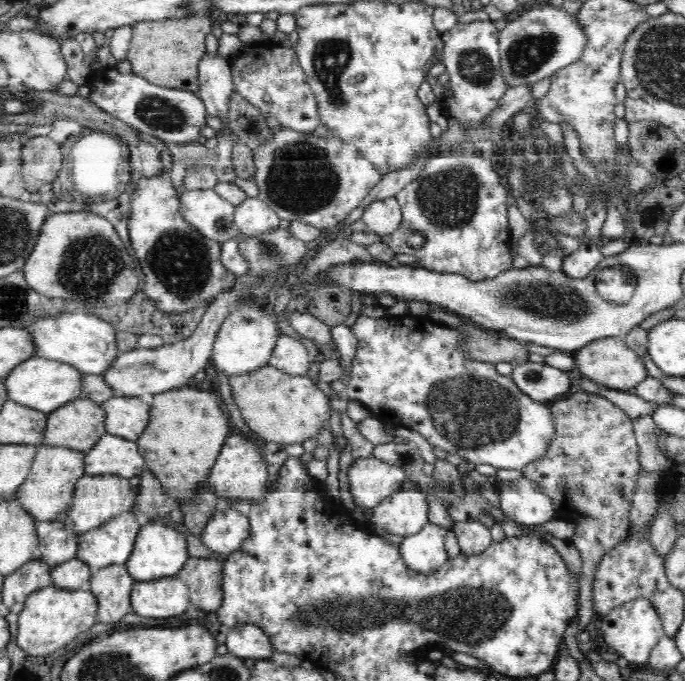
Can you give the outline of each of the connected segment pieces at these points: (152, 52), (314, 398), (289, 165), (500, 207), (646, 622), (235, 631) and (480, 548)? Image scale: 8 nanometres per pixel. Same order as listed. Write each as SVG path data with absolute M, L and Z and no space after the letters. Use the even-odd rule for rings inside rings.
M192 13L186 17L165 17L164 20L140 20L133 25L130 50L126 55L132 73L143 77L154 85L170 89L199 92L199 64L206 56L206 35L212 25L219 24L215 17Z
M264 366L252 374L229 378L233 398L249 428L270 442L287 445L314 436L330 418L330 403L310 377L294 376Z
M282 126L280 130L272 130L272 140L253 152L256 166L254 182L258 185L257 197L275 210L280 219L299 221L306 226L319 229L332 228L340 225L370 194L370 191L380 182L383 175L376 170L369 160L350 144L342 143L340 139L320 138L314 134L300 133Z
M462 148L436 154L427 160L417 178L406 184L395 197L401 207L402 224L392 234L381 236L381 242L394 254L416 256L415 262L420 263L422 268L460 273L474 281L488 280L513 267L510 256L512 236L508 224L508 208L513 197L508 194L490 158ZM412 232L426 238L426 246L422 250L412 250L406 246L406 238Z
M638 597L616 605L616 608L612 609L602 620L601 635L604 644L610 651L626 658L629 663L646 663L654 647L665 636L654 603L649 598Z
M244 624L227 630L226 633L225 644L228 652L232 655L242 659L272 658L272 646L260 628L254 627L252 624Z
M478 519L457 522L450 529L454 531L460 551L464 554L484 553L494 542L490 529L481 524Z

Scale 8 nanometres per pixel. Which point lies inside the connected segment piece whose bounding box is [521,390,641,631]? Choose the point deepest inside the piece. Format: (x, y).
(590, 471)

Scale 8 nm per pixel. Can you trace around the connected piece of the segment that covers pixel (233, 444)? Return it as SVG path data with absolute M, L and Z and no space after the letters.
M230 436L219 452L215 466L207 476L206 487L216 496L253 502L267 488L268 471L258 446L242 436Z

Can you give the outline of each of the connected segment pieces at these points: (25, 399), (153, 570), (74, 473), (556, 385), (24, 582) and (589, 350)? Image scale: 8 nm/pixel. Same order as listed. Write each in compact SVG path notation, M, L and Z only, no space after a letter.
M34 356L18 367L14 367L4 378L4 383L6 383L7 395L10 400L28 408L49 413L58 410L66 403L82 398L84 394L82 378L84 378L84 373L74 365Z
M157 520L142 523L133 552L125 566L135 582L152 581L177 576L189 559L186 534L179 532L171 524L166 525Z
M40 444L34 457L28 478L17 488L14 498L19 500L37 521L62 519L75 495L75 484L86 474L86 451L66 448L63 445Z
M519 363L511 375L517 387L536 401L548 402L566 392L575 380L571 373L565 373L546 363Z
M40 558L29 561L13 574L5 577L2 600L10 612L18 614L25 605L26 598L32 592L53 585L51 571L53 568Z
M621 337L595 340L594 343L579 348L575 360L581 376L597 384L602 384L604 387L619 391L634 388L634 386L648 376L646 366L642 359L640 359L639 354L627 345Z

